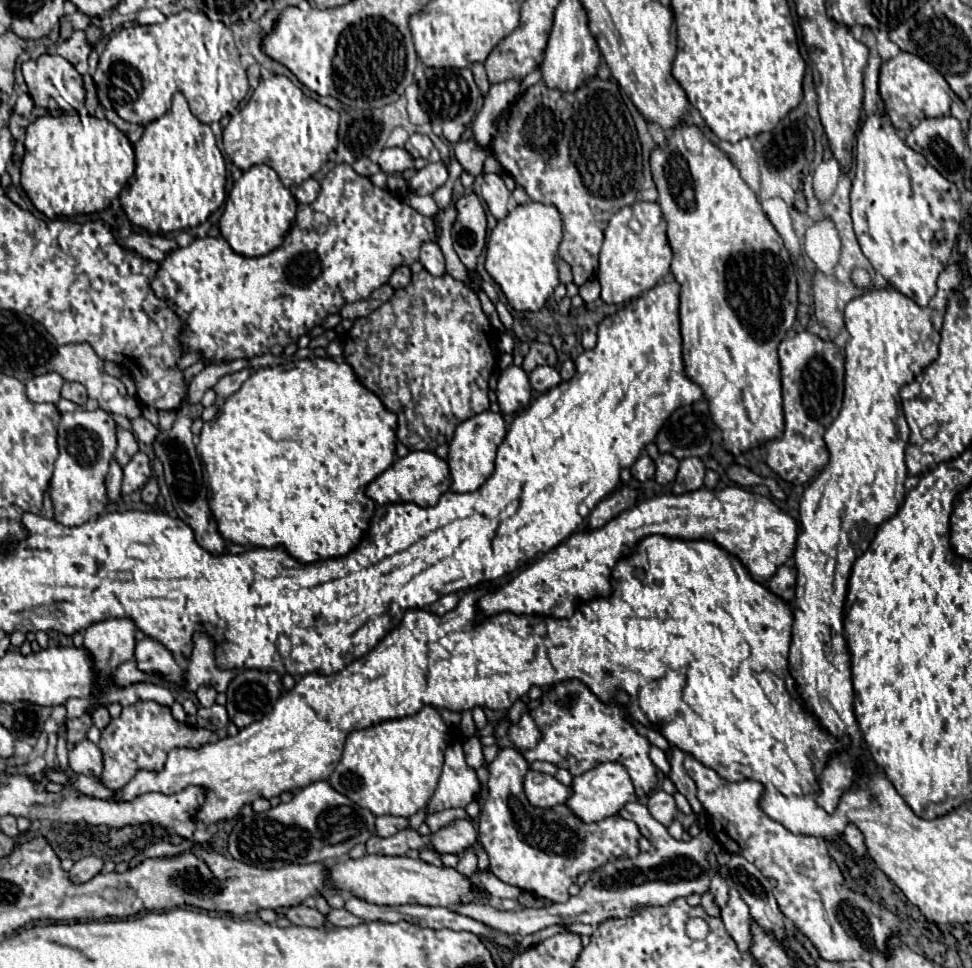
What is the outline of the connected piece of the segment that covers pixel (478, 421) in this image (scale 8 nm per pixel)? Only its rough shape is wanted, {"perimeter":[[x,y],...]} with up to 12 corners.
{"perimeter":[[490,410],[464,420],[450,442],[450,490],[474,492],[494,472],[506,436]]}

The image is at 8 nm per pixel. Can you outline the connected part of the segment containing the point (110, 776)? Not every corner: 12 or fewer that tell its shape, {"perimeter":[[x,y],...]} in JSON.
{"perimeter":[[136,702],[100,732],[100,782],[160,772],[172,748],[216,740],[168,706]]}

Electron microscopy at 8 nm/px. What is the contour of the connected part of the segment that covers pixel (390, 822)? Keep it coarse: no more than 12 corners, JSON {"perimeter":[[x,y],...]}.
{"perimeter":[[378,816],[376,834],[394,836],[408,828],[406,818]]}

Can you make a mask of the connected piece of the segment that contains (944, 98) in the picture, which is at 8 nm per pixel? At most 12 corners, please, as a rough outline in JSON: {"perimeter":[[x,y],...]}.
{"perimeter":[[900,52],[882,64],[880,96],[904,132],[950,114],[950,86]]}

